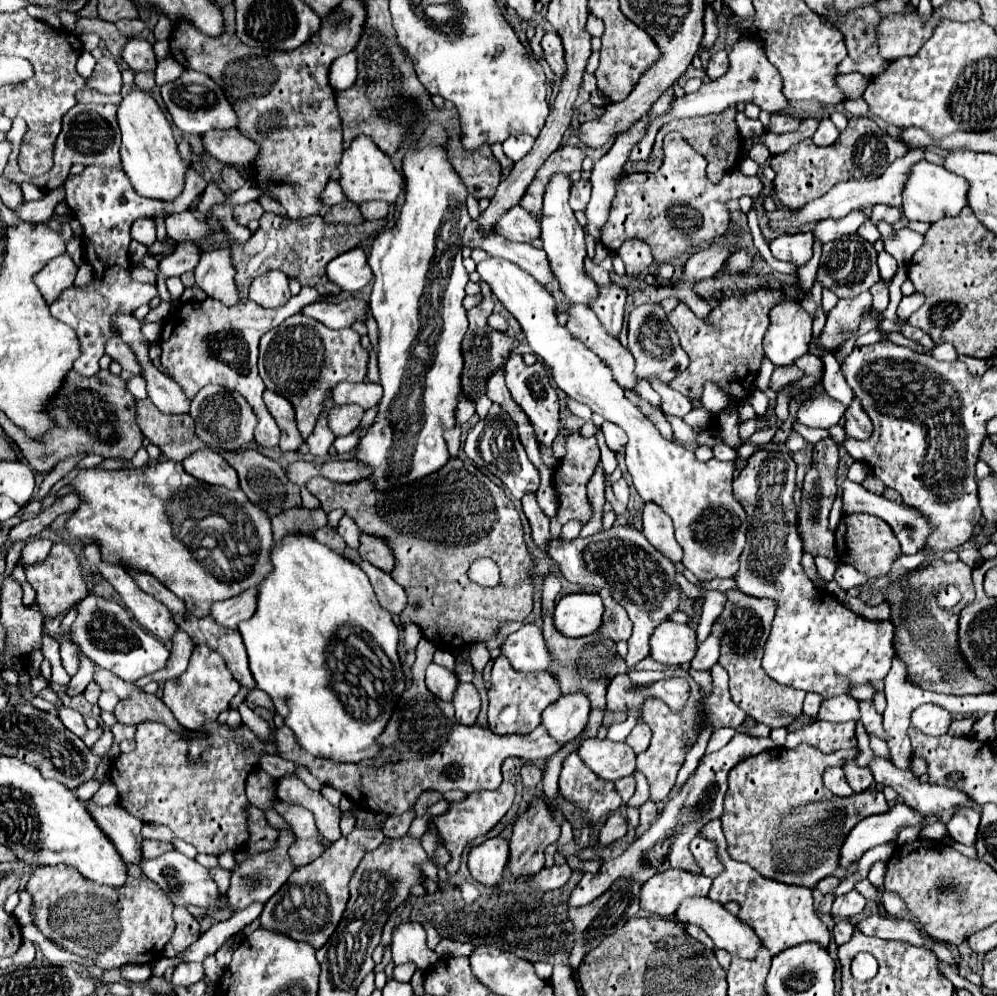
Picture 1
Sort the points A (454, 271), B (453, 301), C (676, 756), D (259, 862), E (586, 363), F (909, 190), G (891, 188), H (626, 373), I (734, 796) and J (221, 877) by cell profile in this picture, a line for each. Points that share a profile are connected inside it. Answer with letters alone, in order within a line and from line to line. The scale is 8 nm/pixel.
A B
C
D
E
F
G
H
I
J

